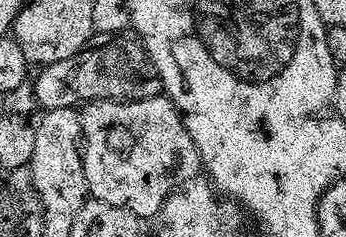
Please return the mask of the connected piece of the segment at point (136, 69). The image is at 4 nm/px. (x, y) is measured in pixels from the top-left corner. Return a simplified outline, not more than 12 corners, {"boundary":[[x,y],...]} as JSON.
{"boundary":[[128,33],[42,67],[43,110],[158,97],[161,81]]}

